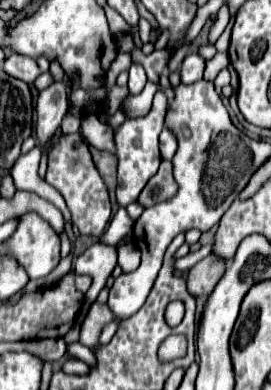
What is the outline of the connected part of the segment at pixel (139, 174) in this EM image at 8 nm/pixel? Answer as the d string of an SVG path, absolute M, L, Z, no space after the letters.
M158 89L152 101L152 111L140 119L128 119L122 123L114 137L116 137L116 151L118 151L118 187L116 187L116 201L120 207L136 201L148 179L158 171L160 165L160 149L158 149L158 135L164 129L166 117L166 95Z

